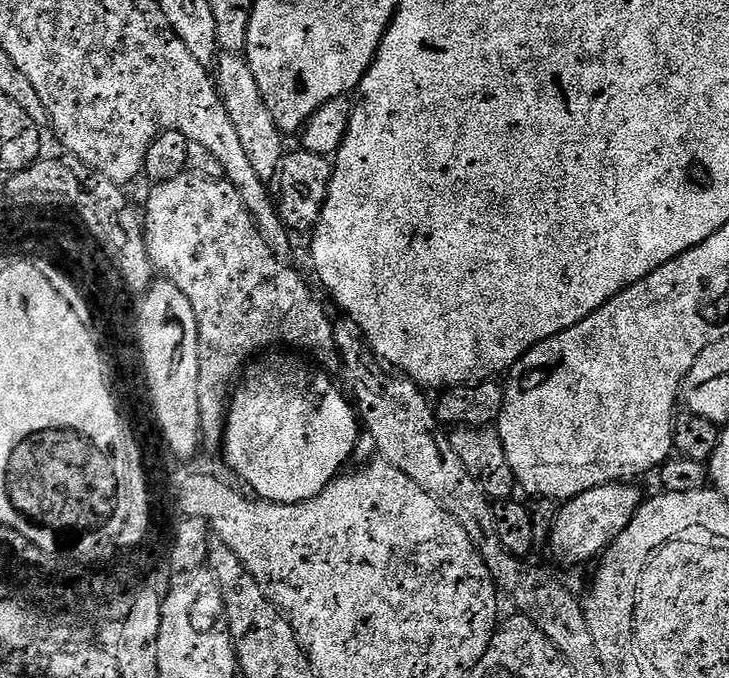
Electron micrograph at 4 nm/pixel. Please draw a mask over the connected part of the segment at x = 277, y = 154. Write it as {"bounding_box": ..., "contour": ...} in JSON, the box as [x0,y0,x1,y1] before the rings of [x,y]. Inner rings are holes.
{"bounding_box":[214,52,286,181],"contour":[[[225,52],[214,65],[216,91],[220,93],[226,106],[226,114],[230,122],[234,122],[234,130],[238,130],[238,142],[246,149],[254,170],[265,180],[271,181],[281,171],[281,164],[286,155],[285,137],[274,122],[274,114],[270,114],[270,106],[262,98],[262,90],[258,90],[258,82],[254,78],[254,70],[250,70],[247,59],[243,55]]]}

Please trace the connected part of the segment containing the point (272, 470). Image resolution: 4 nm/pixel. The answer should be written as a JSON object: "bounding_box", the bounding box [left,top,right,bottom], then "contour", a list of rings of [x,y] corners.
{"bounding_box":[222,354,362,504],"contour":[[[280,354],[249,363],[239,381],[240,389],[238,384],[231,393],[222,453],[259,499],[272,504],[301,504],[341,475],[340,467],[357,451],[356,435],[362,428],[353,401],[351,404],[340,393],[326,373],[311,368],[299,355],[276,355]]]}

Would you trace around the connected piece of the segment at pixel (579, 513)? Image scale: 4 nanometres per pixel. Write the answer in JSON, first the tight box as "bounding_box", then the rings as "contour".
{"bounding_box":[550,482,642,564],"contour":[[[617,482],[607,484],[606,486],[598,486],[594,490],[586,490],[586,494],[578,494],[572,500],[567,501],[557,511],[556,521],[554,522],[554,530],[552,531],[552,539],[550,541],[550,549],[556,555],[556,560],[560,564],[584,564],[587,560],[592,560],[601,555],[622,534],[622,530],[626,530],[626,526],[630,526],[637,519],[638,513],[642,508],[642,495],[636,489],[637,485],[632,482]]]}

